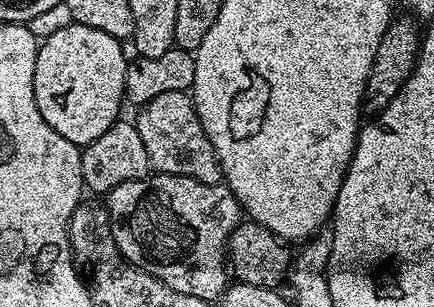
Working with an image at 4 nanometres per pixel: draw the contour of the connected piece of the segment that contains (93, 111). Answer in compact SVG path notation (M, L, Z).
M74 21L68 24L38 44L33 89L41 117L45 117L65 141L73 141L82 149L97 141L97 137L120 118L119 106L125 103L129 59L123 56L124 44L109 33Z

